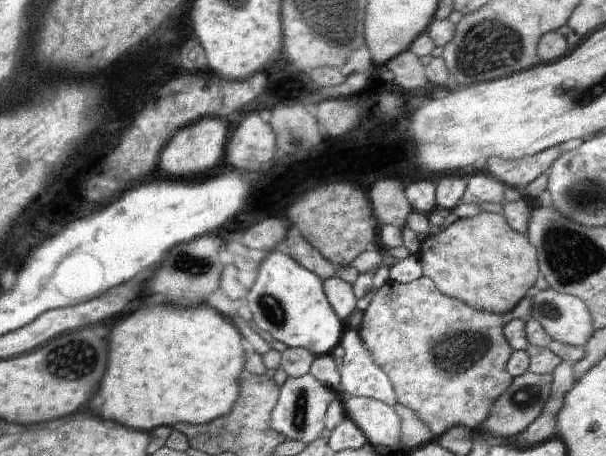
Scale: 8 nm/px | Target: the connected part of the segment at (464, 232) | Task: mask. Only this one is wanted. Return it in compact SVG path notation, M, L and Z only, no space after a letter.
M479 212L473 217L459 218L441 233L429 234L420 243L418 253L423 259L423 276L432 279L446 296L461 300L479 311L489 311L500 316L513 310L521 299L527 297L539 275L537 249L533 247L527 235L509 227L508 220L501 212Z

